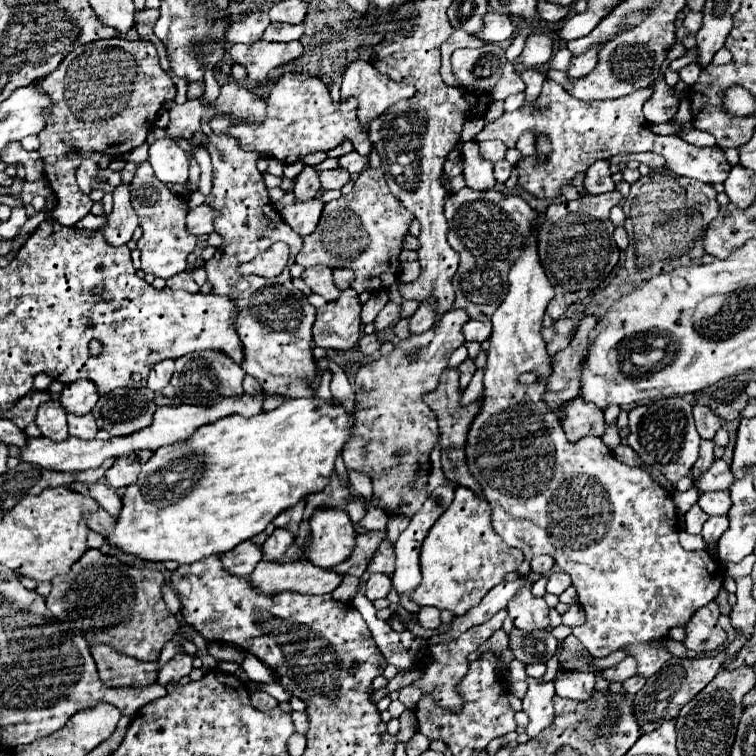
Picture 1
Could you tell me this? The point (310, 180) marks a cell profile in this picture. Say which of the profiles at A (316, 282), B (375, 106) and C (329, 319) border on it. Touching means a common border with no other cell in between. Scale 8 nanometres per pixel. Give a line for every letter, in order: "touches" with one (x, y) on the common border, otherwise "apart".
A: apart
B: apart
C: apart

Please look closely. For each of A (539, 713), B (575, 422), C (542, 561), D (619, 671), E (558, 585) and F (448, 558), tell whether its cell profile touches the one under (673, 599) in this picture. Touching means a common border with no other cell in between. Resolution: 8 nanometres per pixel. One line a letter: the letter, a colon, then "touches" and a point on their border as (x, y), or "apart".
A: apart
B: touches (578, 440)
C: touches (549, 556)
D: touches (634, 661)
E: touches (567, 574)
F: touches (497, 533)

